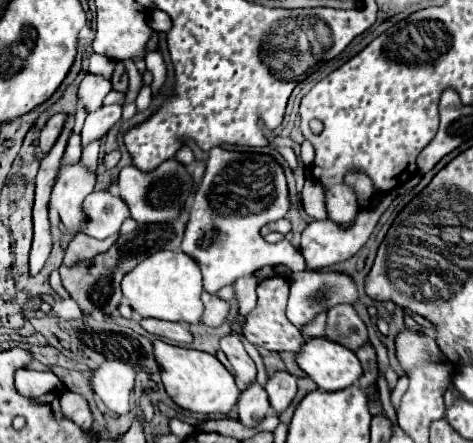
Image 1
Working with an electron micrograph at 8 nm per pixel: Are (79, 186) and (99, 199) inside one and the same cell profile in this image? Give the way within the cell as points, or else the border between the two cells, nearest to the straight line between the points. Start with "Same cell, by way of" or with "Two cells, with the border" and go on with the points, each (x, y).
Two cells, with the border (81, 231), (82, 226), (85, 224), (85, 221), (87, 220), (85, 212), (82, 208), (82, 204), (84, 203), (84, 200), (94, 190)

